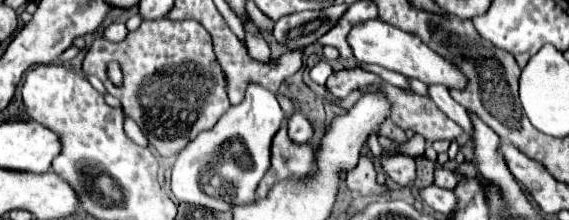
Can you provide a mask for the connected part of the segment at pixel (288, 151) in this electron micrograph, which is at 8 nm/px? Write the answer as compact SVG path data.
M282 127L282 131L278 131L278 135L272 141L272 167L260 181L256 195L258 199L264 199L276 181L292 177L308 177L314 171L316 171L316 161L312 145L294 143L286 135L286 127Z

